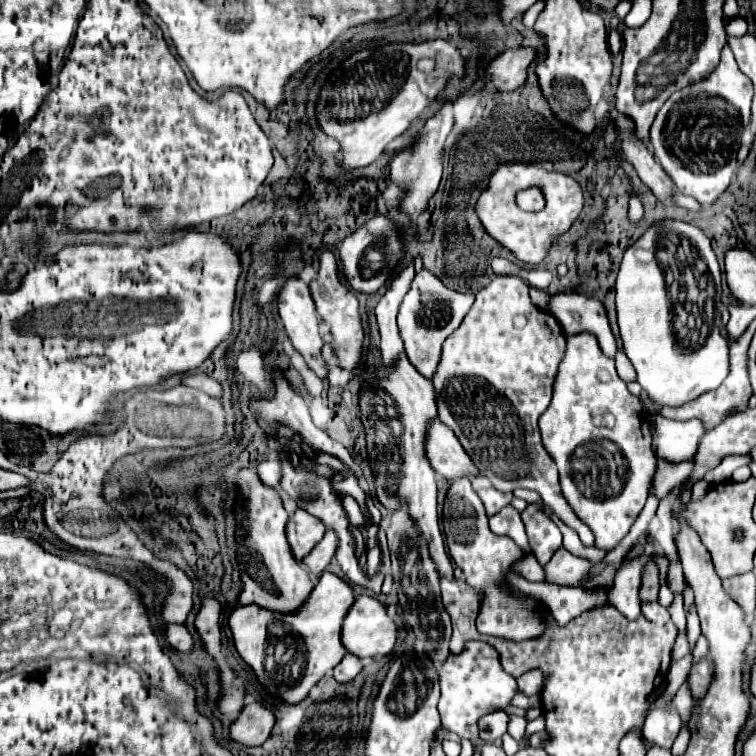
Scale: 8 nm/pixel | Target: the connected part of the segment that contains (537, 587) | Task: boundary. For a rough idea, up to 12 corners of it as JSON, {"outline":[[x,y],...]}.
{"outline":[[517,575],[509,581],[525,595],[539,597],[565,625],[603,603],[603,591],[531,583]]}

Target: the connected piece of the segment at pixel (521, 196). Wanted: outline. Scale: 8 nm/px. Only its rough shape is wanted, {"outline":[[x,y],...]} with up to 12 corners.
{"outline":[[541,187],[517,191],[515,203],[527,213],[545,207]]}

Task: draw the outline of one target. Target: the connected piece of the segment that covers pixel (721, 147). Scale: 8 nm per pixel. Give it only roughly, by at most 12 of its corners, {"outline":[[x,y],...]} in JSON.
{"outline":[[729,45],[663,103],[649,147],[707,205],[737,169],[753,83]]}

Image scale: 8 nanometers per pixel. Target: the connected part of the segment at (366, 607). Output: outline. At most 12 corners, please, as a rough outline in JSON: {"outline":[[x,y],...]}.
{"outline":[[363,589],[343,619],[343,647],[359,659],[387,655],[395,623]]}

